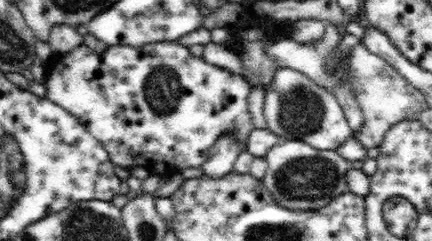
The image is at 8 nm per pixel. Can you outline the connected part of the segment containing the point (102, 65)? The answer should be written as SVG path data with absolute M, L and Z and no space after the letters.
M152 42L140 48L116 45L101 55L82 44L52 60L46 88L47 98L67 109L88 133L102 142L114 165L132 169L142 166L150 174L165 177L186 168L200 168L212 145L229 130L234 130L240 152L246 151L247 138L256 129L248 106L248 81L228 69L194 58L188 48L176 42Z

